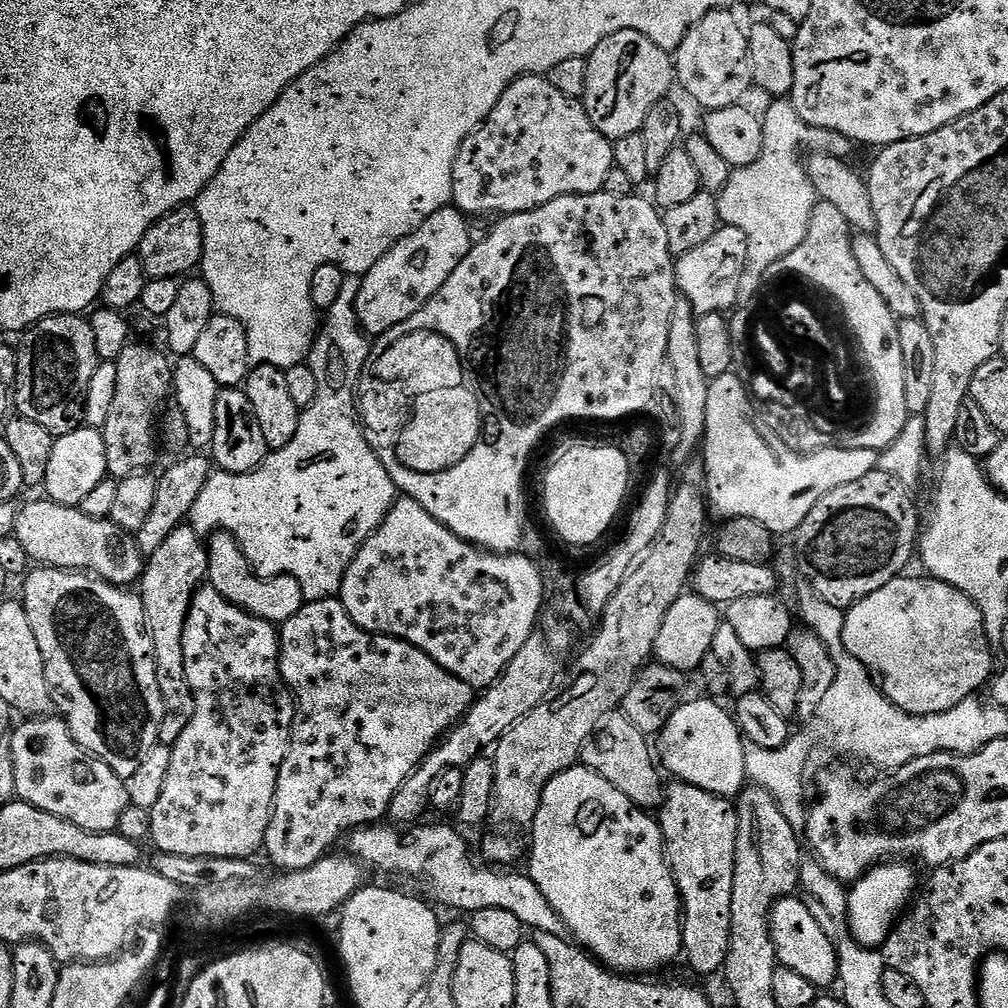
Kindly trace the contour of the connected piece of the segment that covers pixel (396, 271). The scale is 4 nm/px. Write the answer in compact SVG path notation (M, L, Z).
M455 206L438 210L438 214L430 214L418 230L414 230L406 238L402 238L394 247L382 254L378 262L369 272L363 273L356 313L361 329L369 337L375 338L386 334L398 322L406 322L410 314L422 310L426 302L458 270L458 262L466 258L474 243L474 235L468 229L469 217Z

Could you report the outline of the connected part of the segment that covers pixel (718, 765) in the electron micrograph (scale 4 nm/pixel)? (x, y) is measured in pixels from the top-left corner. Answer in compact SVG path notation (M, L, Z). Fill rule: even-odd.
M712 698L703 699L689 699L681 704L678 710L674 710L674 714L670 714L670 722L666 722L666 726L658 737L658 743L660 743L658 760L665 769L668 767L676 775L673 777L677 781L693 784L715 796L735 798L746 787L746 777L744 775L744 745L746 740L741 733L739 724L734 719L733 713L729 709L727 712L720 705L723 703Z

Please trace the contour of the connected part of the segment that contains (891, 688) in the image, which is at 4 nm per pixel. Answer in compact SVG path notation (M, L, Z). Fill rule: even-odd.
M901 574L886 582L882 590L874 590L874 594L847 609L844 645L854 658L858 658L858 662L868 667L873 677L878 678L884 695L894 702L894 706L911 716L929 716L958 706L958 702L979 693L979 688L991 681L994 675L993 645L984 629L982 614L970 597L941 580L908 575Z

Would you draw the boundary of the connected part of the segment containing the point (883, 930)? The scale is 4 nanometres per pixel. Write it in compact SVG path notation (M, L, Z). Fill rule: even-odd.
M881 862L851 885L848 893L848 927L854 939L868 948L879 949L886 942L894 925L917 895L916 872L904 863L908 862Z

